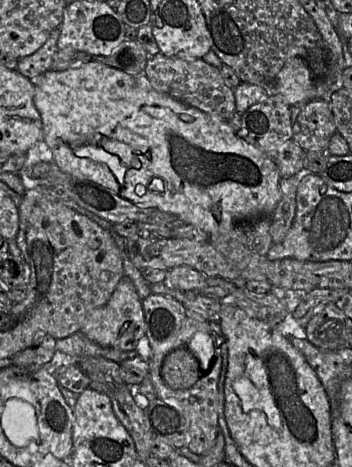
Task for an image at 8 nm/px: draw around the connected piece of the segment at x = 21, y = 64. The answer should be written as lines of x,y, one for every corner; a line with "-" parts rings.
60,27
54,29
39,50
18,60
17,71
35,83
44,73
51,70
53,57
59,50
60,35

